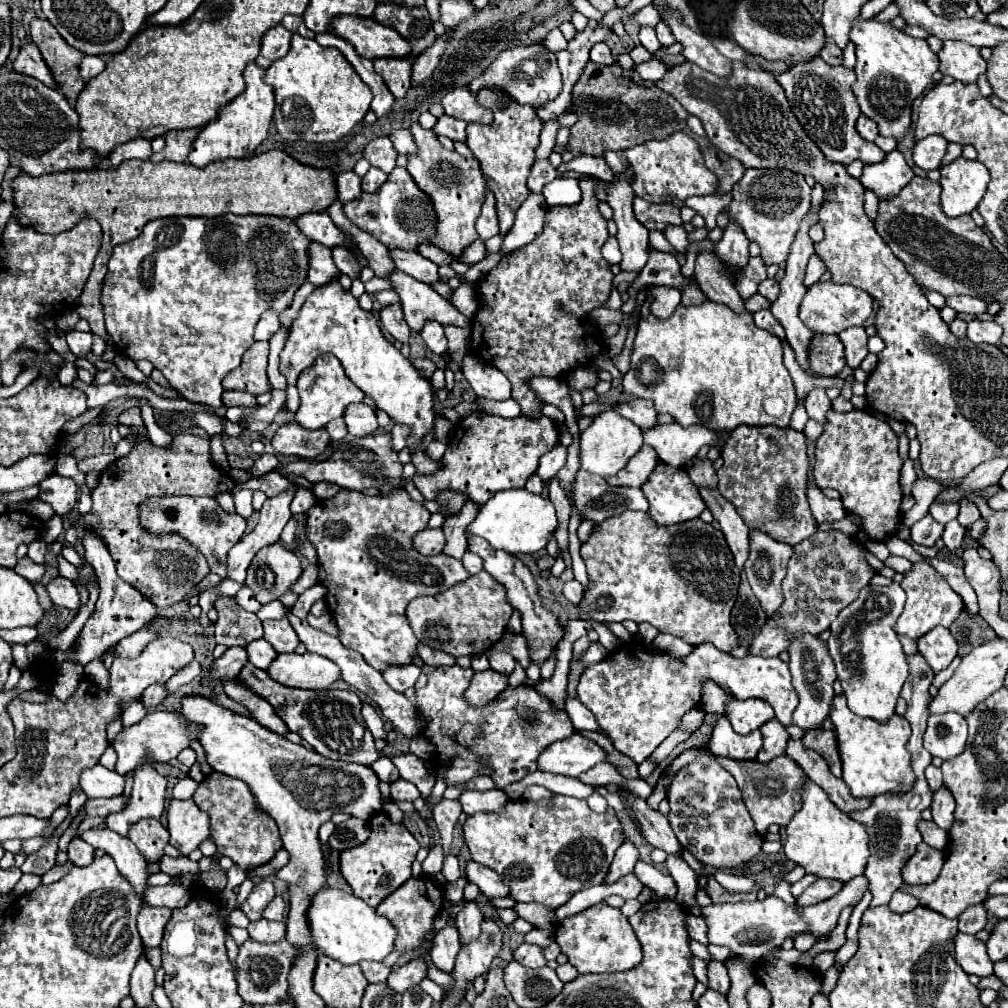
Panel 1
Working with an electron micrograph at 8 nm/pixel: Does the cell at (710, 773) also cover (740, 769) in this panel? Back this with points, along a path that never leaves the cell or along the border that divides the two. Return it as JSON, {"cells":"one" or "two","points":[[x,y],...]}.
{"cells":"two","points":[[672,781],[682,768],[701,759],[702,756],[709,756],[736,779],[738,788],[742,791],[746,808],[748,808]]}

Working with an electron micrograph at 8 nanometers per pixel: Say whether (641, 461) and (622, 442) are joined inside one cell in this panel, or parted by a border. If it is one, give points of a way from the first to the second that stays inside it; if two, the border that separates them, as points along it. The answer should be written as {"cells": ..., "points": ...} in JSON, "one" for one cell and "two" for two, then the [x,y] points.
{"cells":"two","points":[[606,479],[621,472],[622,468],[625,468],[626,464],[630,461],[630,458],[640,451],[643,443]]}

